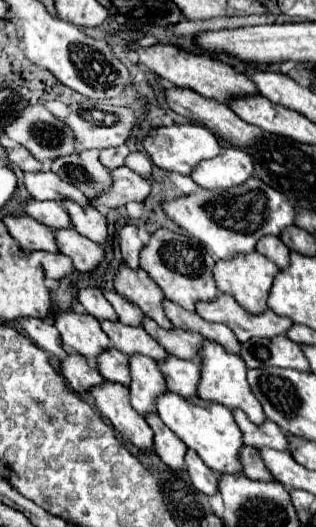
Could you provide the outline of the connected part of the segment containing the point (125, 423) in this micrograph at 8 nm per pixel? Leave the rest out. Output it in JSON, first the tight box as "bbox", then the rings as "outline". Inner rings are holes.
{"bbox":[89,380,153,450],"outline":[[[103,380],[103,384],[91,388],[89,394],[95,398],[95,406],[101,416],[115,426],[123,440],[129,440],[141,450],[153,448],[153,432],[145,418],[131,408],[131,402],[127,400],[127,386]]]}

